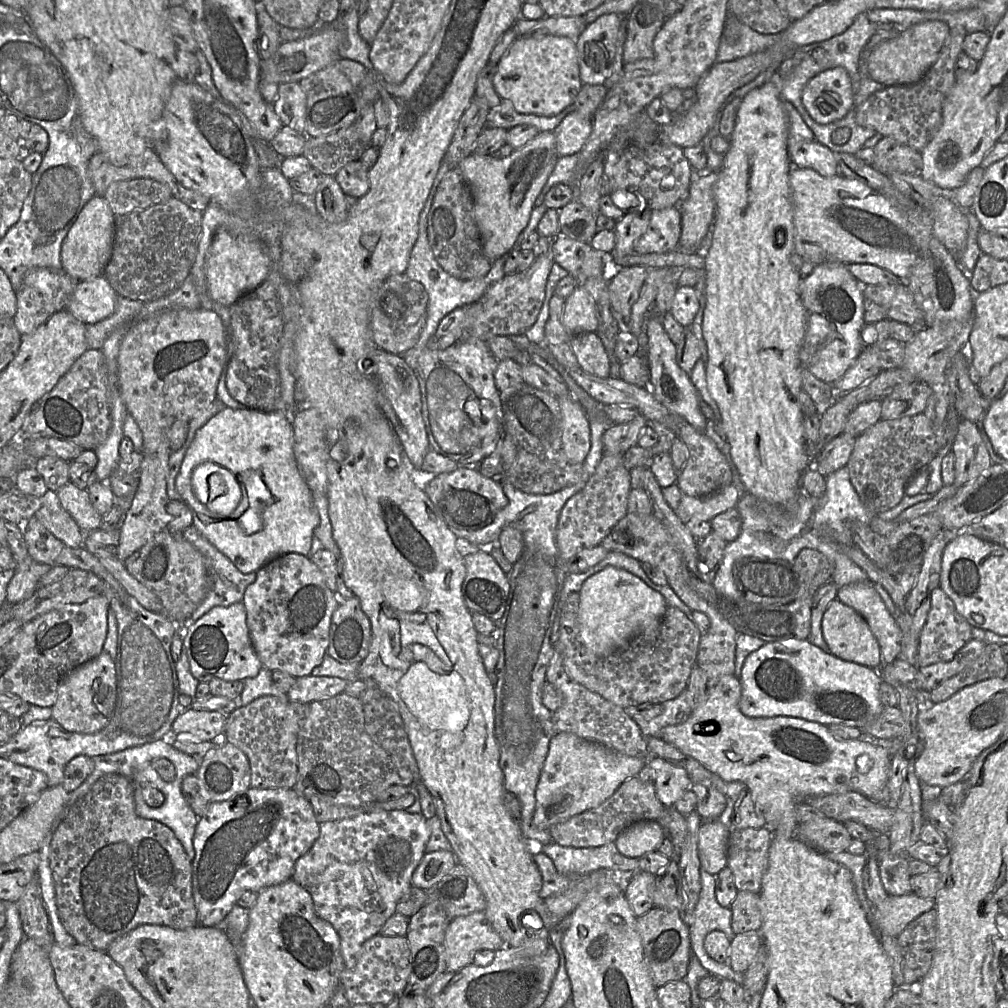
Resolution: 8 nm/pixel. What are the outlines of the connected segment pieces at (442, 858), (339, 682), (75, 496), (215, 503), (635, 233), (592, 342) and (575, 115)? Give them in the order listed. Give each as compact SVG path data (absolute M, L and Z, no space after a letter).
M438 850L425 853L413 872L411 884L422 890L429 890L446 876L456 865L452 851Z
M303 676L286 693L289 701L309 704L339 695L345 691L348 681L337 677Z
M68 481L56 494L61 507L73 517L83 532L100 529L102 516L94 508L85 489L80 489Z
M224 467L216 475L208 479L209 499L208 510L222 516L233 512L241 499L241 489L236 477Z
M651 210L627 212L616 221L615 247L611 252L616 263L633 253L634 243L644 234L651 218Z
M595 332L573 335L570 348L584 372L600 378L610 377L609 358L602 341Z
M577 110L567 114L552 131L556 141L556 151L561 156L578 153L592 131L592 118Z

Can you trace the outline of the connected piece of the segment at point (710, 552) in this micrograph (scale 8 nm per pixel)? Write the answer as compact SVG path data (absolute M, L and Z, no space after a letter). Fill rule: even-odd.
M713 531L703 540L698 541L697 566L703 581L713 583L727 544Z

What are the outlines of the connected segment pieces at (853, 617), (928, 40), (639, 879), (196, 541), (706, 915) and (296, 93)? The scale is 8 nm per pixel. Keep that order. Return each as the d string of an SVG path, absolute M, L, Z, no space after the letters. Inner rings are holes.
M834 599L823 614L821 627L823 638L834 656L872 669L882 664L882 654L876 637L866 620L852 607Z
M940 20L924 21L900 31L897 36L880 43L871 50L863 49L865 54L865 68L869 76L883 84L913 85L920 81L939 57L950 28Z
M637 871L630 879L625 890L626 900L632 912L638 918L653 907L655 875Z
M190 525L181 532L182 537L200 551L211 588L202 603L184 622L194 623L213 607L228 607L242 602L246 588L256 579L256 572L243 574L220 551L217 550L199 531Z
M700 867L700 881L701 891L690 925L691 949L710 974L742 985L744 973L735 972L728 962L713 960L705 951L704 939L709 932L722 931L731 942L736 934L731 927L730 908L722 907L716 899L716 877Z
M299 82L280 84L273 105L283 126L305 133L306 94Z

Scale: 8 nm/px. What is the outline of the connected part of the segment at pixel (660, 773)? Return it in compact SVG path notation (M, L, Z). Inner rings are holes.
M649 756L647 764L655 773L654 786L658 799L665 807L673 807L690 789L692 781L687 771L654 756Z

